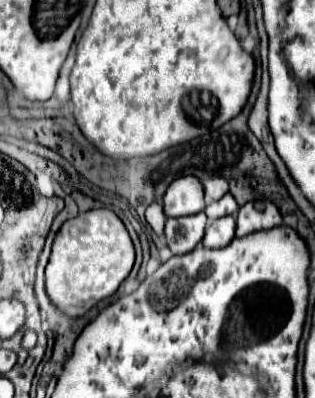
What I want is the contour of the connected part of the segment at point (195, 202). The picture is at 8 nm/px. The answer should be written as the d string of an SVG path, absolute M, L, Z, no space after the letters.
M196 176L176 178L164 194L166 216L190 216L204 210L204 188Z

